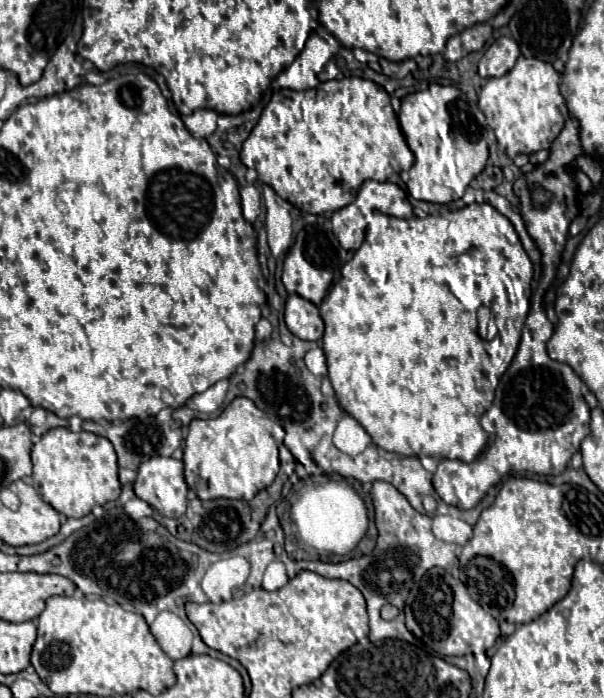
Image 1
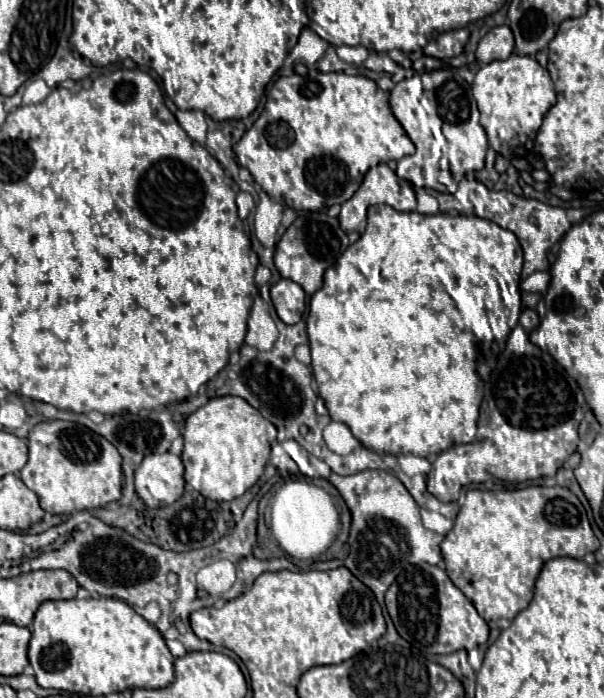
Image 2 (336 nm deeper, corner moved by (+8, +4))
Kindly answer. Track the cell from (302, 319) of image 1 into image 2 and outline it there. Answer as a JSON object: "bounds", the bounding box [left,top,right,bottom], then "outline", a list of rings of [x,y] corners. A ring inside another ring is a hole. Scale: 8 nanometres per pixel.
{"bounds":[271,279,305,325],"outline":[[[281,279],[279,283],[275,283],[271,287],[271,301],[283,323],[295,325],[301,321],[305,313],[305,291],[297,283],[289,279]]]}

